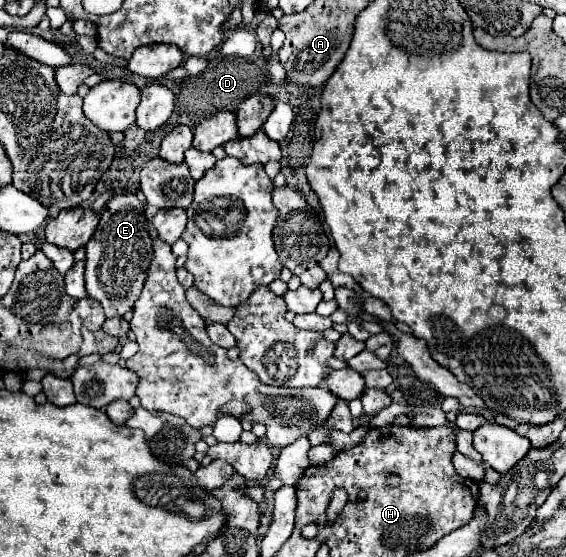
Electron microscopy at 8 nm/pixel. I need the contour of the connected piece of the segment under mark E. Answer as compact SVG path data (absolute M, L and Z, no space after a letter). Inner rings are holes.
M132 193L116 195L98 215L100 215L100 223L96 227L96 233L86 245L86 291L92 299L100 301L106 317L122 317L126 311L132 309L134 301L138 299L146 279L148 263L152 261L152 241L148 235L148 219L140 199Z

